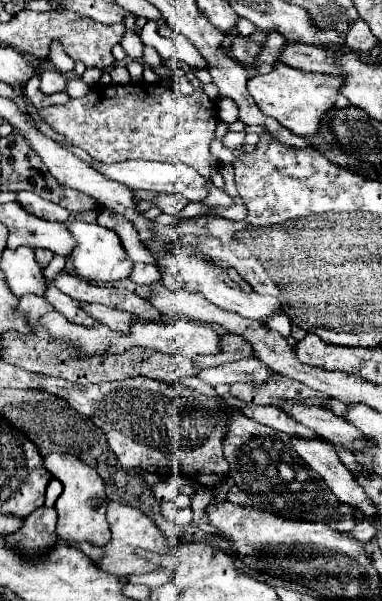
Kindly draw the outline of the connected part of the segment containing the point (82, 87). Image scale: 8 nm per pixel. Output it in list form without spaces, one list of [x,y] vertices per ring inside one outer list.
[[[80,78],[69,80],[65,91],[71,98],[79,98],[85,96],[90,88],[90,85],[83,82]]]

